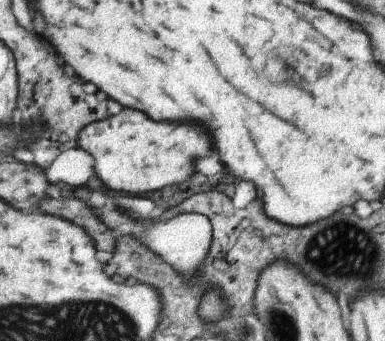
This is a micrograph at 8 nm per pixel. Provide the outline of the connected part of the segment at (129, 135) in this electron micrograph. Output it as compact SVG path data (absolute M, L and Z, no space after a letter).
M121 110L117 116L88 124L78 136L77 148L93 156L95 174L107 188L138 195L187 182L195 160L209 156L213 142L199 124L155 122L143 112Z

